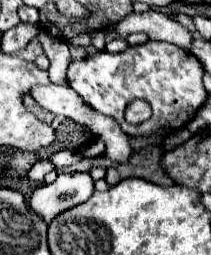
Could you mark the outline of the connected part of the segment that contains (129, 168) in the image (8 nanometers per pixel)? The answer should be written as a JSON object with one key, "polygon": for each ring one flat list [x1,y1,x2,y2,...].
{"polygon":[[148,147,148,149,132,153,132,157,126,163,120,163,120,165,108,169,106,183,116,185,128,177,142,177,142,179,158,183,162,187,176,185,168,175,164,175,164,169,160,167,160,155,162,155,160,147]]}

